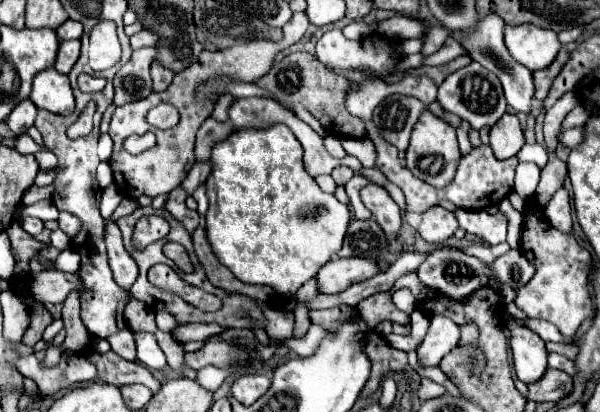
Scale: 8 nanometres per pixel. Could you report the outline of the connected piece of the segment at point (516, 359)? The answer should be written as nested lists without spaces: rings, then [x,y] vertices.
[[[509,322],[511,330],[509,346],[513,352],[513,368],[521,382],[529,384],[531,380],[539,380],[539,376],[547,370],[547,350],[545,342],[527,326],[519,326]]]

